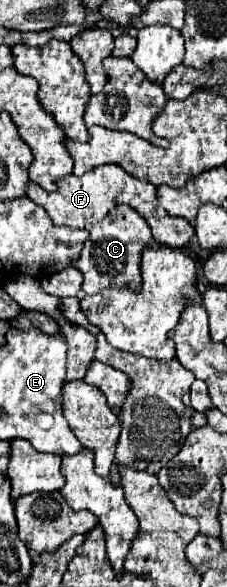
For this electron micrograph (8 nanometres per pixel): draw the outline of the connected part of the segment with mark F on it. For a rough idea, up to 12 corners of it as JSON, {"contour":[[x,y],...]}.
{"contour":[[120,166],[68,176],[28,198],[56,226],[86,228],[128,204],[162,246],[184,248],[190,222],[172,218],[156,186]]}

